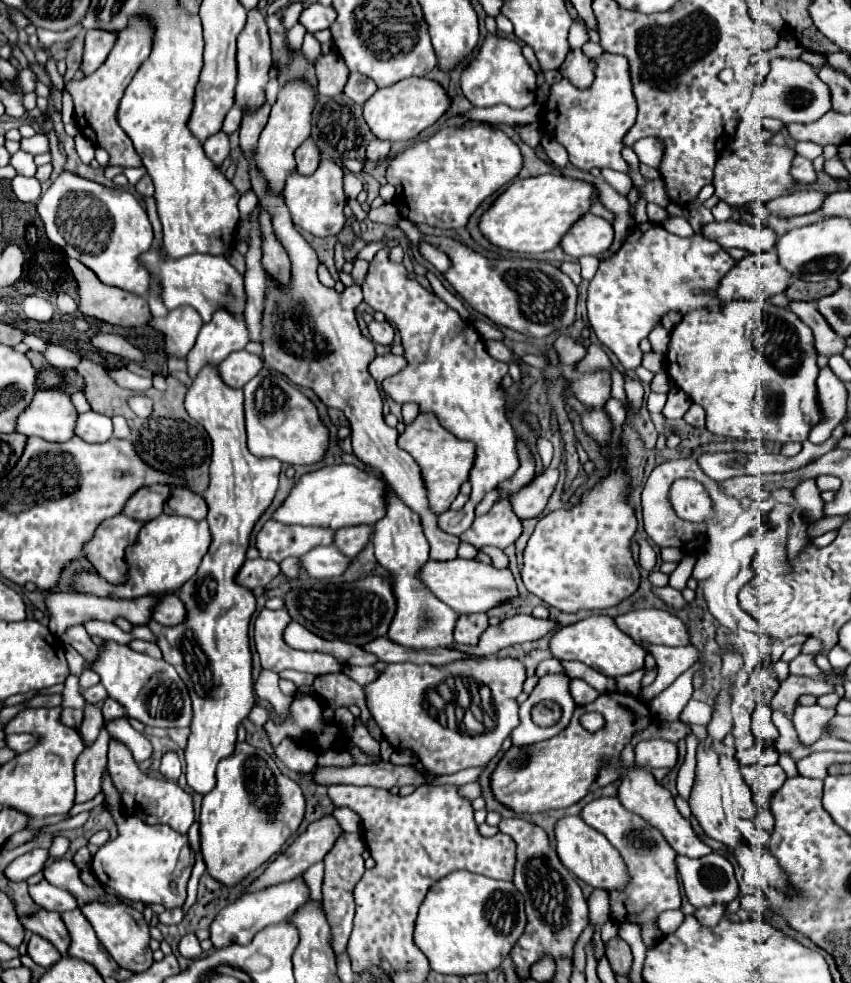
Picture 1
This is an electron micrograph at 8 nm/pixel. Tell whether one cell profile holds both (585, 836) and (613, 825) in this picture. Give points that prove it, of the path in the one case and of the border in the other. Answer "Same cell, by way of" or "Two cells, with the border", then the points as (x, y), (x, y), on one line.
Two cells, with the border (579, 815), (588, 826), (601, 832), (608, 839), (608, 842), (621, 854), (621, 859), (624, 861), (629, 878), (626, 887), (623, 890), (608, 891)

